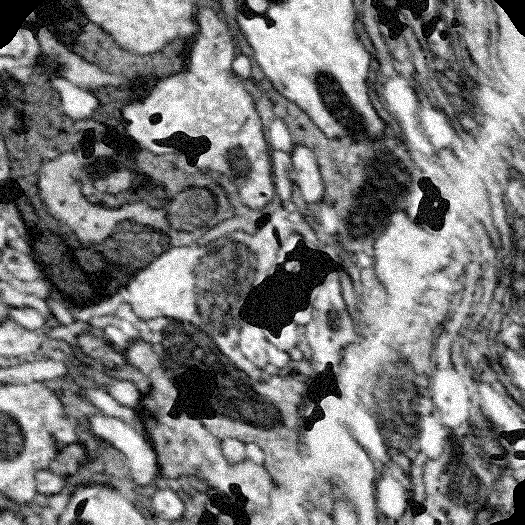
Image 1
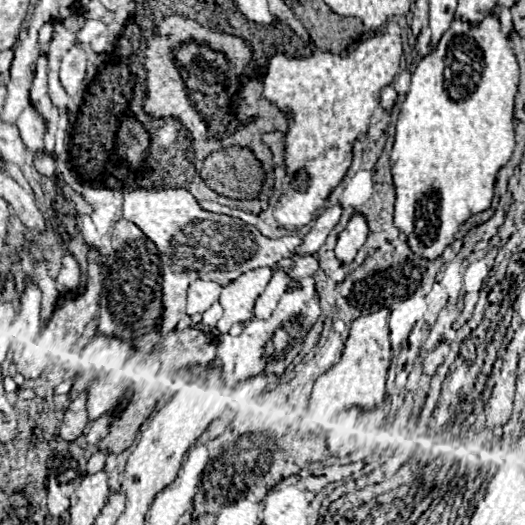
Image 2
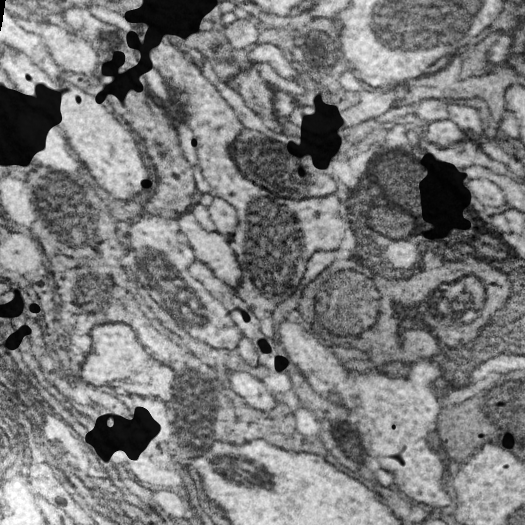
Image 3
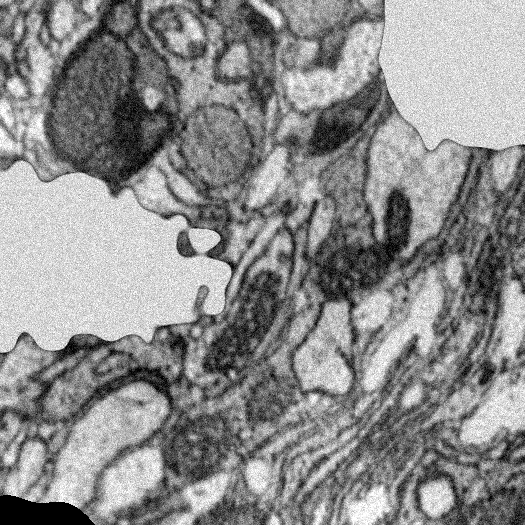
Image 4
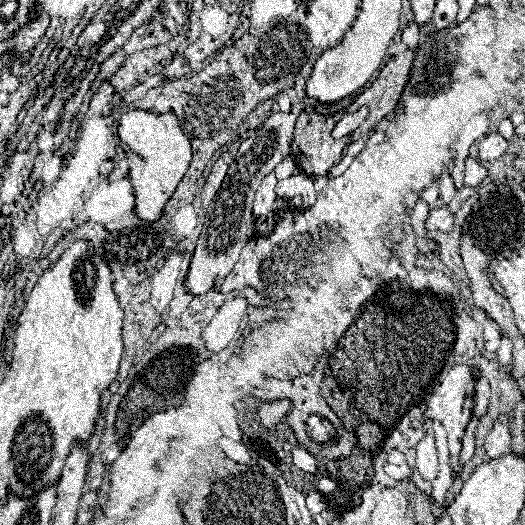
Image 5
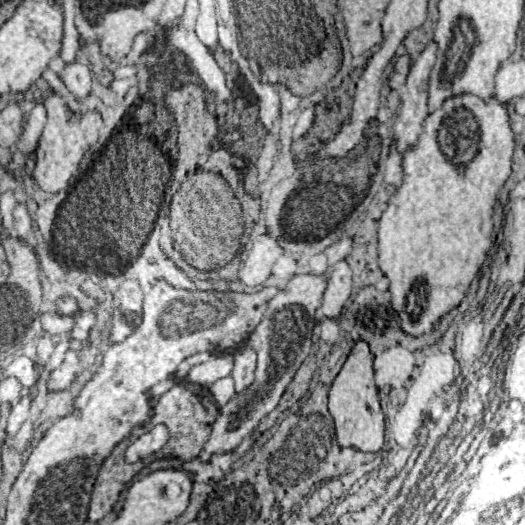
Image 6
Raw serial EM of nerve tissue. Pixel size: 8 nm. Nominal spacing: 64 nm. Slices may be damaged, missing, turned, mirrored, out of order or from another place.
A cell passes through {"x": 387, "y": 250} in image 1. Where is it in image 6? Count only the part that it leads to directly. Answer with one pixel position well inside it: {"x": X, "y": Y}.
{"x": 354, "y": 403}

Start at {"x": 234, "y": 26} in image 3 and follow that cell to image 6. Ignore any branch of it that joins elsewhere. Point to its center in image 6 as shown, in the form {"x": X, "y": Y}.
{"x": 8, "y": 391}

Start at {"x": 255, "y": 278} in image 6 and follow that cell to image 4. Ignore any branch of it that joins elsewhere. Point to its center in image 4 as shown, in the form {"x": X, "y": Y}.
{"x": 273, "y": 170}

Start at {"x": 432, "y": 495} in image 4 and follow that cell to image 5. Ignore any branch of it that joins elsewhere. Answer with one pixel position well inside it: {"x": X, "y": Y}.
{"x": 8, "y": 9}

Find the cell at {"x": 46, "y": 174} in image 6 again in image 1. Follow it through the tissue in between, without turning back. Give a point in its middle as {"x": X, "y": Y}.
{"x": 16, "y": 299}

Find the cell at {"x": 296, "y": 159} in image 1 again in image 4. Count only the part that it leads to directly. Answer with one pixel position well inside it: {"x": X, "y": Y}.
{"x": 321, "y": 223}

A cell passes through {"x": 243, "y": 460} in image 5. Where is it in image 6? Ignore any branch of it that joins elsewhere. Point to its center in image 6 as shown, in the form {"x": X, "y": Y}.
{"x": 289, "y": 102}

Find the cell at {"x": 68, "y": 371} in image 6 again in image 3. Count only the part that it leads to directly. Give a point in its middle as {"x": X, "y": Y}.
{"x": 259, "y": 97}

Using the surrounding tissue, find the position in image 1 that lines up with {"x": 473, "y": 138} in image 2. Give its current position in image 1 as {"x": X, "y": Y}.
{"x": 321, "y": 21}

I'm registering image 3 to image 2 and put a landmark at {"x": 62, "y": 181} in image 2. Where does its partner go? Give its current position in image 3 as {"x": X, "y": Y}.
{"x": 392, "y": 147}

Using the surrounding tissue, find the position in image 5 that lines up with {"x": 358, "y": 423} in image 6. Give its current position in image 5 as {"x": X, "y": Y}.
{"x": 153, "y": 131}

